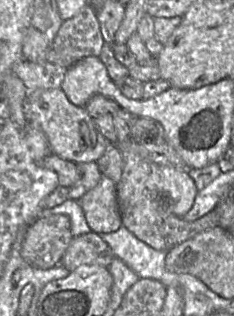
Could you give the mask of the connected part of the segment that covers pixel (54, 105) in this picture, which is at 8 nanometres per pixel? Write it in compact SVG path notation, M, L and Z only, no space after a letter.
M40 89L29 94L30 120L44 133L50 153L74 163L97 160L112 145L95 127L94 119L83 107L73 105L62 89Z

